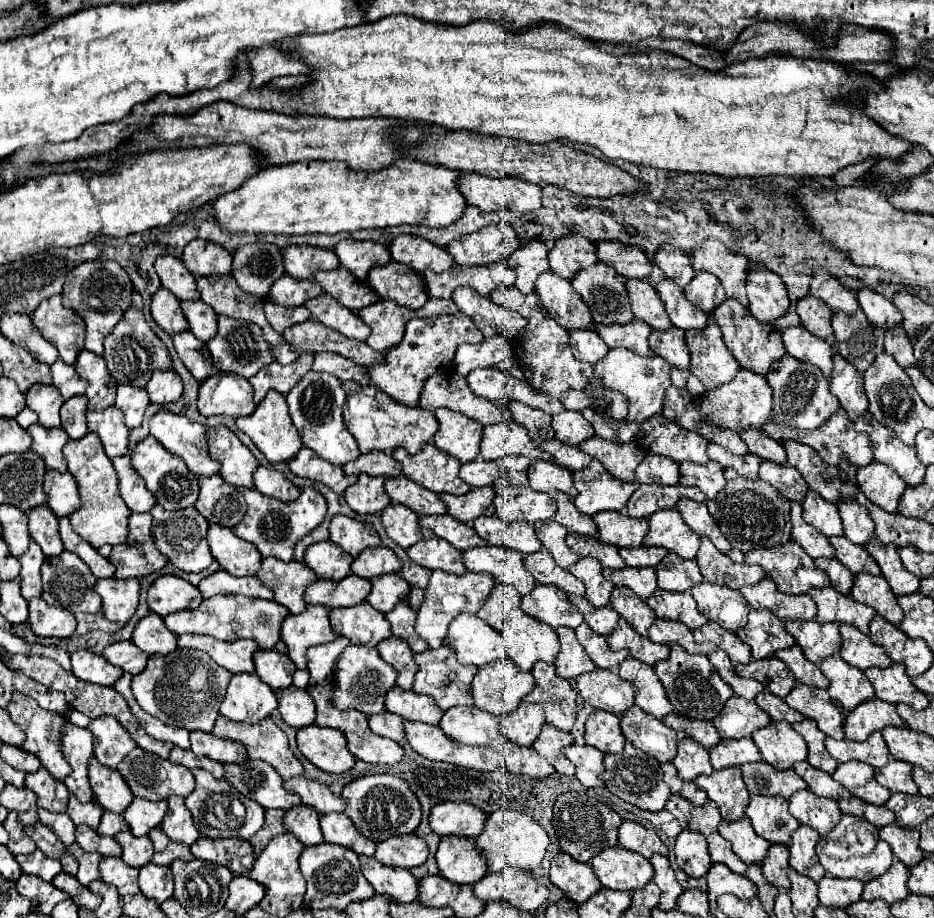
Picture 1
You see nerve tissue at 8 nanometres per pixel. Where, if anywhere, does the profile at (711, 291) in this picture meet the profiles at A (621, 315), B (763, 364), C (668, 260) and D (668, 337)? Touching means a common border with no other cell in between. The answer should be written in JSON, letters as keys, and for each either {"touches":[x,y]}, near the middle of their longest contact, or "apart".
{"A":"apart","B":{"touches":[718,305]},"C":{"touches":[690,280]},"D":"apart"}

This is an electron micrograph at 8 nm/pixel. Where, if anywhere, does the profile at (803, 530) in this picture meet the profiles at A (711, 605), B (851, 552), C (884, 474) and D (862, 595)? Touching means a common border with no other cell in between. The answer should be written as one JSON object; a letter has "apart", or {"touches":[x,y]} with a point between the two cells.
{"A":"apart","B":{"touches":[832,547]},"C":"apart","D":"apart"}

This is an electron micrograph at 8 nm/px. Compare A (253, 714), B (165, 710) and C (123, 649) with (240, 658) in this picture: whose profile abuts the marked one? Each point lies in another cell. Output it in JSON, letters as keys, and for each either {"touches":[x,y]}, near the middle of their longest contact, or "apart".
{"A":{"touches":[244,672]},"B":{"touches":[210,657]},"C":"apart"}

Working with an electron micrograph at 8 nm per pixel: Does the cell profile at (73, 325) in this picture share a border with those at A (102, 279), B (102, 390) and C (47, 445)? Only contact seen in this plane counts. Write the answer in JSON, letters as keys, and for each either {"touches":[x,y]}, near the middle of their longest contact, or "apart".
{"A":{"touches":[79,316]},"B":{"touches":[77,355]},"C":"apart"}

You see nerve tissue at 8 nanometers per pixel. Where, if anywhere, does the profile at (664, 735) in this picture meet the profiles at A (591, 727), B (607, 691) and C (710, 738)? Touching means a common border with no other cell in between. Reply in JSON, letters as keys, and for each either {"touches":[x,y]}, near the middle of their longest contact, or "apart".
{"A":{"touches":[621,730]},"B":{"touches":[626,710]},"C":{"touches":[671,728]}}

